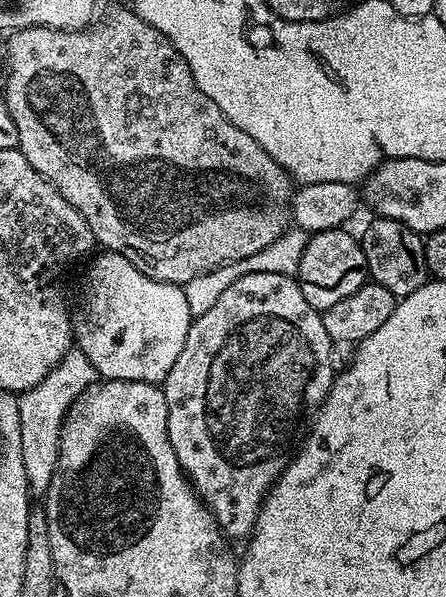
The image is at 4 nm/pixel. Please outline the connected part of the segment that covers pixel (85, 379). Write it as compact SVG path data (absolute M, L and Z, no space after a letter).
M73 347L61 359L61 363L57 363L57 367L53 367L53 371L49 375L45 375L45 379L41 379L41 383L37 383L37 387L26 389L23 393L18 394L19 414L21 415L21 451L23 452L27 484L32 494L46 494L48 487L51 486L51 480L59 462L59 436L63 430L63 420L71 412L72 403L89 386L96 384L96 381L97 374L93 363L89 363L89 359L85 359L85 355L78 347Z

